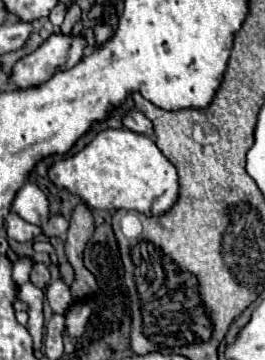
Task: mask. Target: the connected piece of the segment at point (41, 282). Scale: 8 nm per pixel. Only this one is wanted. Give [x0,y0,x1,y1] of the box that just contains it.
[31,263,49,289]

